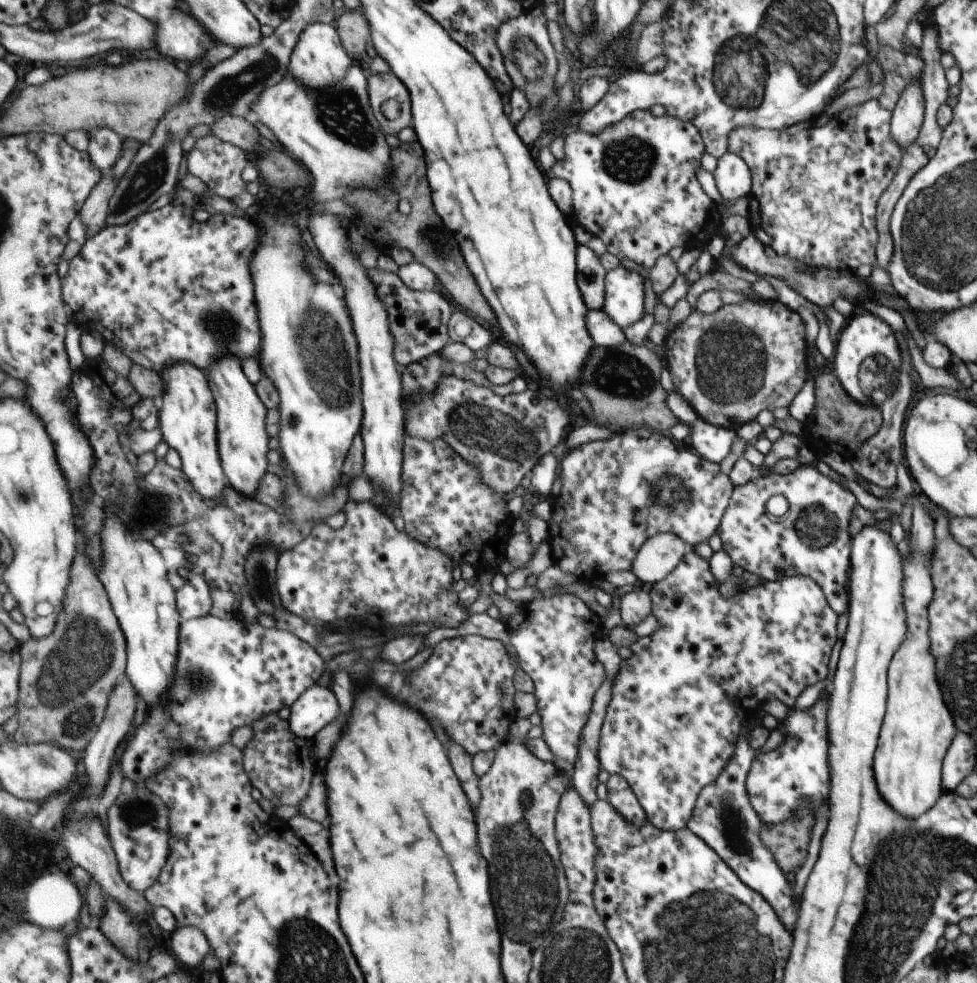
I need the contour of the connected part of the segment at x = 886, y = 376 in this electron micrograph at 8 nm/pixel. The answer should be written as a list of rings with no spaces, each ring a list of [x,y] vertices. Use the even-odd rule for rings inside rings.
[[[857,314],[851,316],[843,328],[839,330],[839,336],[835,340],[835,356],[831,356],[829,370],[835,374],[843,390],[863,408],[879,410],[879,406],[897,390],[901,368],[903,368],[903,356],[901,346],[897,338],[893,338],[891,328],[881,322],[873,314]]]

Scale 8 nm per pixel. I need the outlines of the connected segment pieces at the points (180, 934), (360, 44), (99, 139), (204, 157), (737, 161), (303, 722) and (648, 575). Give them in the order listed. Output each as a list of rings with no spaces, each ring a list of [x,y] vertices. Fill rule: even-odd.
[[[197,926],[179,928],[175,934],[167,936],[171,940],[171,950],[187,966],[199,966],[203,958],[213,950],[211,940],[207,938],[207,932]]]
[[[359,8],[345,12],[337,20],[335,28],[339,30],[339,34],[343,38],[347,54],[351,54],[355,58],[365,50],[365,44],[369,40],[369,26],[367,26],[367,22],[363,18],[363,12]]]
[[[107,128],[93,130],[89,132],[89,136],[91,136],[89,154],[95,166],[99,166],[103,172],[109,172],[109,168],[113,168],[115,162],[121,158],[125,138],[119,136],[119,132],[107,130]]]
[[[211,134],[209,138],[203,138],[197,142],[195,150],[189,152],[189,160],[187,160],[187,166],[189,166],[189,172],[195,174],[197,178],[201,178],[203,182],[209,184],[211,188],[211,194],[215,196],[221,196],[221,198],[227,198],[227,200],[235,200],[239,198],[245,190],[247,190],[247,182],[243,180],[243,170],[247,168],[247,162],[249,162],[249,154],[237,146],[237,144],[231,144],[231,142],[225,142],[223,138]]]
[[[725,152],[717,160],[713,178],[715,178],[715,186],[717,186],[719,194],[731,202],[733,200],[737,202],[741,196],[747,196],[753,188],[751,170],[749,170],[747,162],[743,162],[743,158],[737,156],[735,152]]]
[[[315,684],[311,690],[307,690],[289,710],[291,730],[301,738],[315,738],[325,726],[331,724],[331,720],[341,714],[335,690],[329,690],[321,684]]]
[[[657,534],[637,550],[631,572],[643,586],[655,586],[681,564],[685,550],[687,544],[681,538],[673,534]]]

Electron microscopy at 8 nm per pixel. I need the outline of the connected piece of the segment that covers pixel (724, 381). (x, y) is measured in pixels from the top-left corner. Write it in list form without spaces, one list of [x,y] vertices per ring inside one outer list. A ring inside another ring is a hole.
[[[747,298],[743,304],[723,304],[713,314],[703,314],[693,310],[679,326],[667,332],[663,342],[663,356],[667,360],[667,370],[673,378],[675,394],[685,398],[693,410],[705,422],[737,432],[743,424],[753,422],[759,412],[789,408],[791,398],[799,392],[805,382],[805,340],[803,318],[779,304],[777,300],[757,300]]]

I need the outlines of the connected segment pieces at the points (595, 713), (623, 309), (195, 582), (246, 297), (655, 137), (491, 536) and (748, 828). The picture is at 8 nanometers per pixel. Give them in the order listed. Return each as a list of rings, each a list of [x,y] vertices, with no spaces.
[[[601,638],[599,642],[595,642],[595,656],[599,656],[603,660],[603,666],[607,668],[607,678],[603,682],[603,686],[599,686],[595,698],[593,698],[593,710],[589,712],[589,720],[581,732],[581,738],[579,738],[579,758],[575,762],[575,770],[571,772],[571,784],[575,788],[575,792],[581,796],[581,800],[587,804],[587,806],[593,806],[597,802],[597,796],[595,796],[595,788],[597,788],[597,772],[599,772],[599,736],[601,736],[601,726],[603,726],[603,720],[605,720],[605,712],[607,712],[607,706],[609,706],[609,700],[613,698],[613,678],[617,676],[619,672],[619,664],[621,664],[621,658],[617,656],[617,648],[609,642],[609,638]]]
[[[617,266],[605,274],[605,304],[601,308],[621,330],[643,314],[643,278]]]
[[[195,574],[175,592],[175,602],[179,604],[179,612],[183,614],[183,622],[191,622],[197,618],[209,616],[213,608],[211,590],[205,582],[203,574]]]
[[[185,202],[185,208],[179,208],[179,204],[173,208],[173,204],[169,204],[167,208],[143,214],[125,226],[107,226],[99,236],[95,236],[93,240],[87,240],[83,244],[81,252],[71,260],[67,276],[63,278],[63,294],[65,294],[71,322],[75,326],[83,328],[83,332],[99,332],[107,344],[123,348],[123,352],[135,364],[141,364],[149,370],[157,370],[159,374],[169,366],[177,366],[177,364],[185,364],[185,362],[197,364],[201,370],[207,372],[211,368],[211,364],[215,362],[215,358],[219,358],[227,352],[239,354],[241,358],[257,356],[261,352],[259,314],[257,314],[257,302],[255,302],[255,288],[253,288],[253,280],[251,280],[253,274],[249,272],[249,260],[257,246],[257,240],[259,240],[257,234],[259,234],[261,226],[257,226],[257,222],[249,220],[247,216],[241,216],[241,214],[233,216],[233,214],[219,214],[219,212],[213,212],[205,224],[197,224],[193,220],[195,208],[197,206],[191,202]]]
[[[635,110],[633,114],[627,114],[627,118],[623,118],[619,124],[603,130],[603,132],[597,134],[597,136],[587,134],[587,132],[583,132],[583,130],[575,130],[575,132],[571,132],[569,136],[565,136],[563,158],[561,158],[561,160],[555,160],[555,164],[551,166],[551,170],[547,170],[547,176],[553,178],[553,180],[565,180],[565,182],[571,186],[571,192],[573,192],[573,214],[571,214],[571,218],[573,218],[573,222],[579,224],[579,226],[583,226],[589,234],[597,236],[597,238],[605,244],[607,254],[613,254],[613,256],[617,256],[619,260],[621,260],[621,258],[629,258],[629,260],[633,260],[633,262],[639,264],[639,266],[653,268],[655,262],[657,262],[661,256],[667,256],[667,252],[669,252],[671,248],[685,248],[685,250],[695,248],[695,250],[703,252],[703,250],[707,250],[707,246],[711,246],[711,238],[715,238],[715,236],[719,236],[719,234],[723,232],[723,220],[725,220],[725,216],[723,216],[723,210],[719,210],[721,202],[713,202],[713,200],[701,190],[701,186],[699,186],[699,182],[697,182],[697,178],[695,178],[695,170],[701,168],[699,160],[701,160],[703,152],[705,152],[703,138],[699,136],[699,130],[697,130],[691,122],[683,122],[683,120],[665,116],[665,114],[659,116],[659,118],[655,118],[655,116],[649,114],[649,110]]]
[[[409,436],[403,442],[403,494],[399,500],[399,514],[405,522],[405,534],[413,540],[429,546],[433,550],[441,550],[455,566],[469,564],[477,574],[489,570],[499,574],[499,562],[507,558],[507,544],[513,536],[511,522],[515,516],[507,510],[505,494],[493,492],[481,478],[477,466],[471,466],[459,452],[455,452],[445,440],[423,440]]]
[[[749,714],[749,718],[743,722],[743,736],[737,742],[735,756],[725,766],[725,770],[719,774],[719,778],[715,778],[715,782],[711,782],[711,786],[707,786],[707,790],[703,790],[703,798],[699,798],[699,806],[695,806],[695,814],[691,814],[685,828],[691,830],[693,834],[697,834],[703,842],[707,842],[707,846],[711,846],[719,854],[719,858],[723,858],[723,862],[727,862],[727,866],[749,888],[753,888],[755,892],[765,896],[767,902],[777,912],[783,926],[795,928],[795,924],[799,920],[799,908],[795,906],[795,902],[791,898],[793,886],[787,882],[787,876],[783,874],[783,870],[779,870],[779,864],[775,862],[771,852],[763,846],[763,842],[759,838],[763,820],[759,820],[755,808],[751,806],[749,794],[745,792],[745,778],[757,756],[757,752],[751,750],[749,742],[745,740],[745,732],[751,726],[753,716],[755,714]]]

